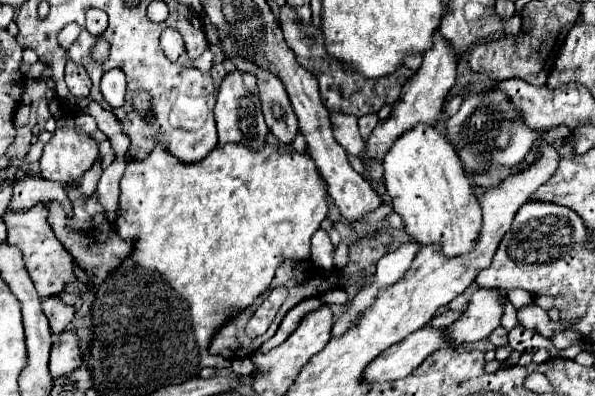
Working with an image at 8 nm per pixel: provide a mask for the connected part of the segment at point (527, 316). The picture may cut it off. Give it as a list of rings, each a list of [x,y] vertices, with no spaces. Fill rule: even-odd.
[[[527,305],[527,307],[519,309],[519,311],[517,311],[517,319],[519,319],[519,323],[521,323],[523,327],[527,327],[527,329],[531,329],[531,331],[537,331],[537,333],[543,335],[543,337],[553,337],[555,333],[569,329],[574,323],[562,322],[561,320],[551,321],[549,315],[547,315],[547,311],[541,309],[541,307],[537,307],[537,305]]]

